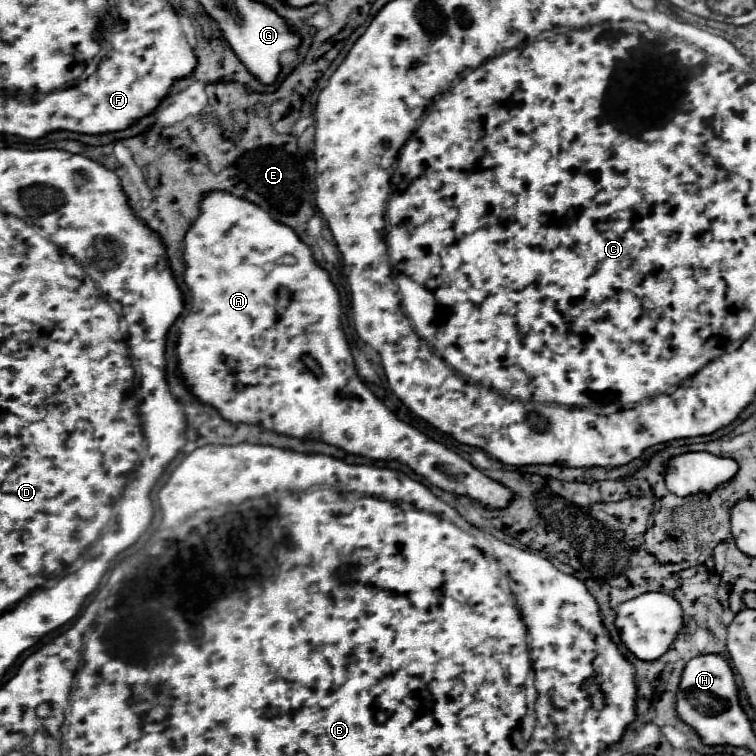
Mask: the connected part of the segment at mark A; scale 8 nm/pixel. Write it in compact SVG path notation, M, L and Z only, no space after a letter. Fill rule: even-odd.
M212 192L212 194L204 196L200 216L192 224L192 228L188 230L188 234L184 238L184 244L186 244L186 248L184 248L184 262L186 262L184 280L186 280L188 288L190 288L192 304L190 304L188 316L182 320L180 342L176 346L176 354L178 354L178 362L180 362L182 380L192 388L192 392L198 396L200 402L212 404L230 422L246 422L246 424L258 424L260 422L266 430L296 436L296 438L316 438L316 440L322 440L326 444L334 444L334 446L338 446L338 448L342 448L342 450L346 450L350 454L360 454L360 456L366 456L366 458L372 458L372 460L398 460L402 464L408 464L416 474L430 480L434 486L438 486L442 490L448 490L448 492L454 492L454 494L466 494L466 496L478 500L480 504L484 504L488 508L508 506L508 502L512 500L512 494L508 494L508 488L504 488L498 482L484 476L478 468L474 468L470 462L466 462L456 452L448 450L446 446L442 446L442 444L430 440L430 438L426 438L416 428L400 422L372 394L372 390L358 378L356 368L354 368L354 360L352 360L352 352L350 352L346 336L342 332L340 296L338 296L334 284L330 282L328 272L322 270L314 262L312 250L294 234L294 230L290 230L288 226L284 226L280 222L274 222L268 212L260 210L258 206L252 206L252 202L244 202L244 198L236 198L234 194L228 194L228 192ZM286 276L294 276L294 280L290 280L286 284Z

